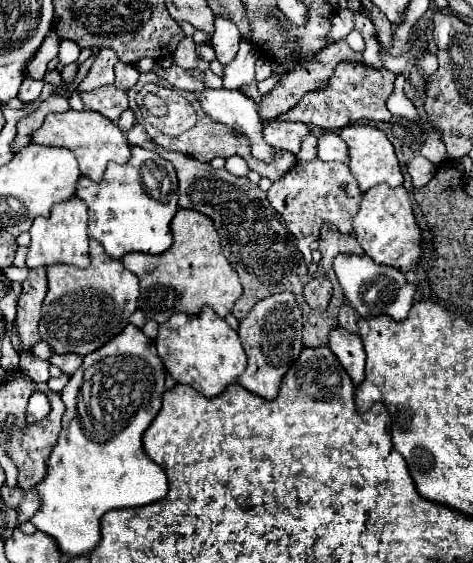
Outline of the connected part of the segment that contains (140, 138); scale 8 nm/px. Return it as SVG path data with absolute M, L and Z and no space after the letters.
M133 125L133 129L127 133L127 139L129 139L129 145L141 145L145 149L155 149L155 145L151 143L143 125Z

